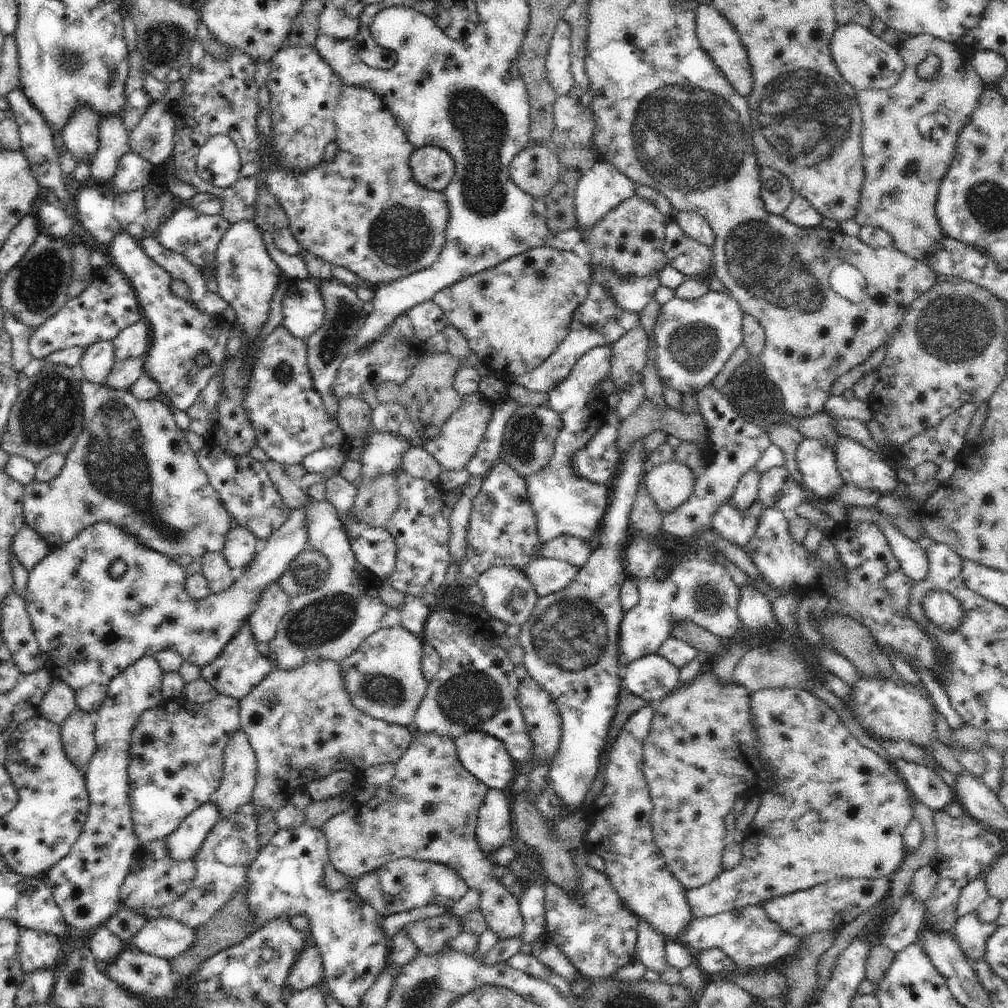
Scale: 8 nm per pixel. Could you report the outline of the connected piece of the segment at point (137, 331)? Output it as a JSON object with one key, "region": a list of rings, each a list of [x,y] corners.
{"region":[[[140,315],[136,324],[124,328],[112,341],[114,348],[116,348],[115,362],[126,360],[126,358],[145,357],[148,348],[150,348],[150,336],[149,324],[144,316]]]}

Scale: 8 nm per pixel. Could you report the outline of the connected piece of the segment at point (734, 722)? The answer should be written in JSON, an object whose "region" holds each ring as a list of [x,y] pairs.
{"region":[[[711,671],[698,674],[694,680],[688,683],[681,683],[672,694],[655,703],[652,726],[643,746],[643,773],[648,786],[650,786],[650,798],[652,798],[652,804],[654,804],[651,825],[655,843],[663,854],[666,866],[670,869],[672,876],[687,891],[710,884],[724,872],[724,868],[722,868],[722,853],[726,846],[724,842],[726,836],[725,827],[731,822],[733,806],[736,806],[736,798],[742,798],[742,800],[748,802],[753,796],[764,794],[760,789],[762,786],[772,786],[772,768],[768,768],[768,766],[764,766],[760,762],[760,748],[756,746],[756,728],[754,728],[754,716],[752,716],[752,708],[750,708],[750,698],[752,698],[752,692],[748,688],[735,681],[730,682],[730,684],[724,684]]]}

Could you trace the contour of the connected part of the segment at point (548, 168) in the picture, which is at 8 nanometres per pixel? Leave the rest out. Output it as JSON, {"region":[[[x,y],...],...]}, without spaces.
{"region":[[[531,144],[511,160],[509,176],[518,188],[542,199],[558,182],[560,159],[551,145]]]}

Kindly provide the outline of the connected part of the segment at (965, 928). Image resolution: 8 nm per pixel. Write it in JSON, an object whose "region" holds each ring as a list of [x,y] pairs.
{"region":[[[972,911],[958,917],[954,925],[954,937],[969,960],[985,960],[986,942],[996,928],[996,922],[986,924],[980,920],[978,912]]]}

